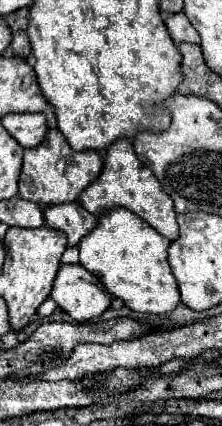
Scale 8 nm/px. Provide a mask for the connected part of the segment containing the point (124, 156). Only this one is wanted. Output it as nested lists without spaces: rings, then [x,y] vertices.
[[[128,139],[114,141],[106,149],[102,173],[96,177],[96,181],[92,181],[82,191],[80,205],[94,215],[100,215],[102,211],[106,211],[110,207],[126,207],[132,213],[136,213],[138,217],[142,217],[146,223],[150,223],[150,227],[154,227],[166,239],[172,241],[178,235],[178,223],[176,223],[176,211],[174,211],[172,199],[162,191],[154,173],[138,161],[138,157],[132,149],[132,141],[128,141]]]

